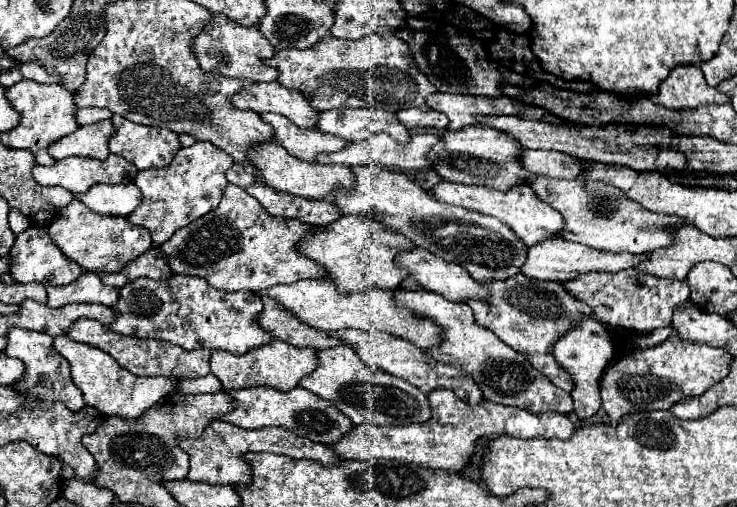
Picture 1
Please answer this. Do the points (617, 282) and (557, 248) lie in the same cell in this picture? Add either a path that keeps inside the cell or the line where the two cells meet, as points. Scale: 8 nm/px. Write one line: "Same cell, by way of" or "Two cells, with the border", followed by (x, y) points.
Two cells, with the border (562, 284), (565, 281), (576, 279), (580, 274), (593, 271), (618, 273), (625, 269), (634, 268)

